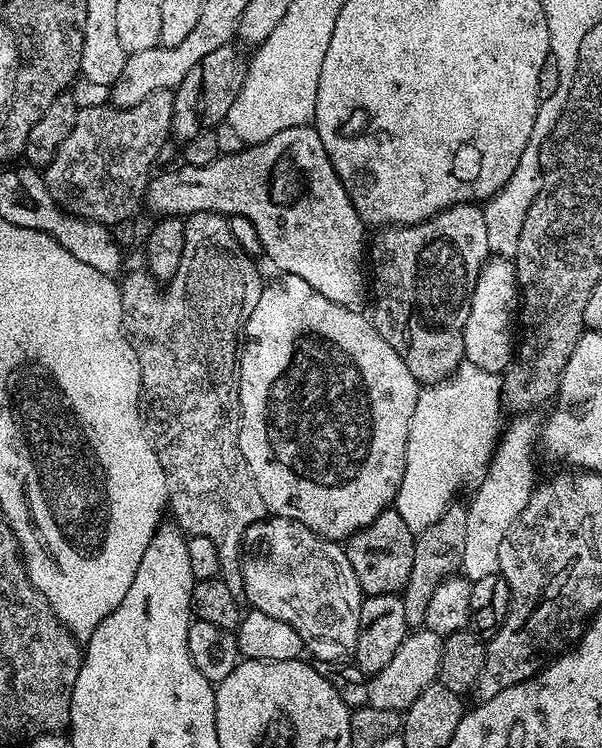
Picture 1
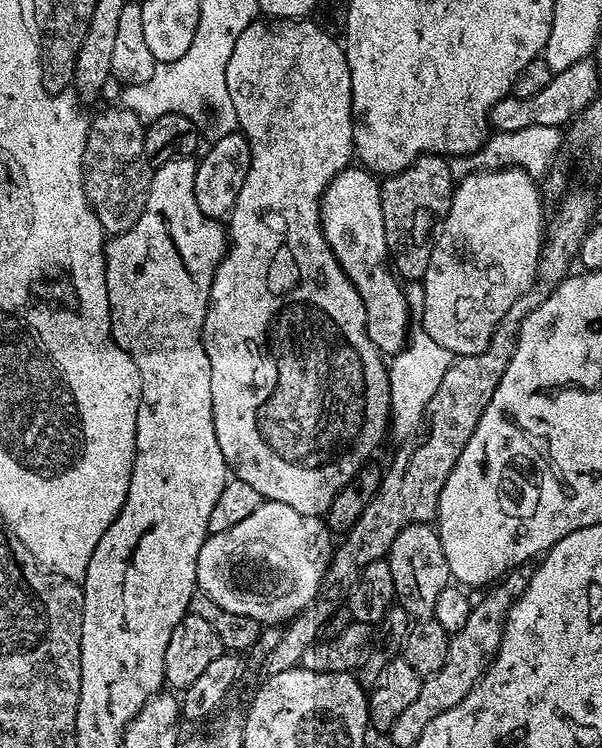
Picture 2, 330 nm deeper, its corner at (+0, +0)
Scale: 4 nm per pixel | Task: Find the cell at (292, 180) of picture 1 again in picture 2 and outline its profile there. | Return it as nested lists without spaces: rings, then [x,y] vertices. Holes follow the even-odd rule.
[[[363,166],[343,168],[324,189],[324,195],[320,201],[320,219],[324,226],[324,237],[332,248],[334,258],[338,258],[342,270],[350,278],[350,282],[362,298],[364,309],[368,315],[368,337],[370,342],[385,357],[392,358],[404,348],[408,339],[410,305],[406,302],[401,281],[390,263],[388,247],[386,246],[386,226],[382,222],[380,186],[381,181]]]

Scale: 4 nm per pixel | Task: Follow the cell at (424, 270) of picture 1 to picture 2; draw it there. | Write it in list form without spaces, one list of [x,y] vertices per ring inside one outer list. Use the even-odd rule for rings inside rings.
[[[420,156],[408,168],[383,177],[380,186],[382,222],[386,226],[386,246],[394,268],[405,281],[423,281],[430,262],[434,233],[452,201],[454,181],[448,160],[442,156]]]

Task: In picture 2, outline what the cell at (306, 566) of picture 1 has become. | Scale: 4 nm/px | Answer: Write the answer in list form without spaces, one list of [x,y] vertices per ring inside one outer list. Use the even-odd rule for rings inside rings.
[[[264,500],[250,518],[230,526],[230,530],[222,530],[222,534],[211,534],[205,540],[202,550],[198,550],[196,586],[207,599],[218,602],[222,610],[230,610],[230,614],[254,618],[261,626],[284,626],[316,596],[333,551],[333,533],[328,531],[321,517],[298,514],[298,510],[282,506],[282,502]]]

